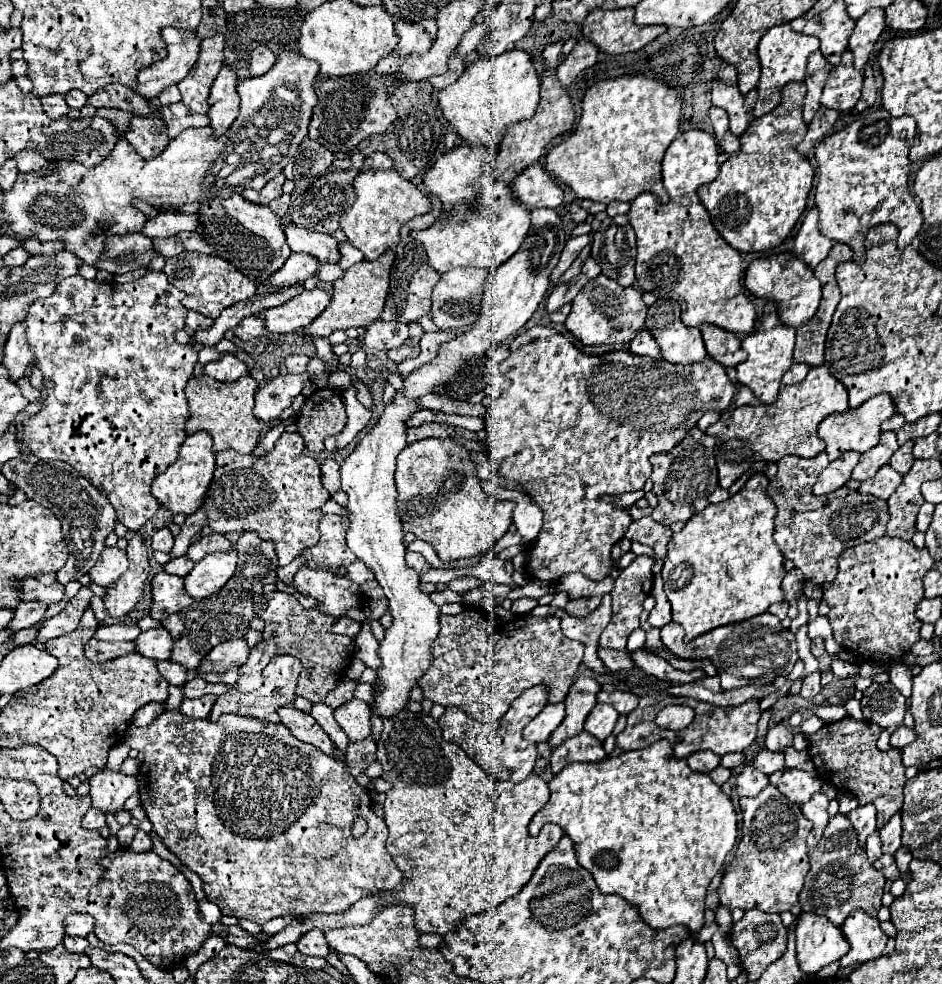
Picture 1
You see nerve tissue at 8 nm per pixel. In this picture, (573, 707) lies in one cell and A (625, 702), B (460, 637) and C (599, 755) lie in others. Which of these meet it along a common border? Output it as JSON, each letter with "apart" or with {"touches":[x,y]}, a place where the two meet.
{"A":{"touches":[596,695]},"B":{"touches":[568,689]},"C":{"touches":[566,740]}}

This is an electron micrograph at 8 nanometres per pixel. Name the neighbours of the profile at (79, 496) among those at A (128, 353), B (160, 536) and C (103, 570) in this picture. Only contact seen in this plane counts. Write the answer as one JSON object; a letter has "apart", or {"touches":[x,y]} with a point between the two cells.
{"A":{"touches":[83,477]},"B":"apart","C":{"touches":[96,559]}}

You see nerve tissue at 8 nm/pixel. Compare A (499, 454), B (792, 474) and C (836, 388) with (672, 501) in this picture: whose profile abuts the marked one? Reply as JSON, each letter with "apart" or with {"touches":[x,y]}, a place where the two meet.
{"A":{"touches":[668,451]},"B":"apart","C":{"touches":[714,455]}}

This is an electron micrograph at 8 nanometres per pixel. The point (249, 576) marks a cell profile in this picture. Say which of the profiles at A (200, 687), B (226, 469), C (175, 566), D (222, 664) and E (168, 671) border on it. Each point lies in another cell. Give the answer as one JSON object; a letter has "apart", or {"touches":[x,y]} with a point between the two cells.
{"A":{"touches":[253,603]},"B":{"touches":[268,540]},"C":"apart","D":{"touches":[215,646]},"E":{"touches":[178,664]}}

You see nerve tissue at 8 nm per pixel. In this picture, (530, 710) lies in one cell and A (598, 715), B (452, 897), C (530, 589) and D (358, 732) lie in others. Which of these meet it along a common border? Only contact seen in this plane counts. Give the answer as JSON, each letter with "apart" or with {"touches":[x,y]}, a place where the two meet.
{"A":"apart","B":{"touches":[476,762]},"C":"apart","D":"apart"}

